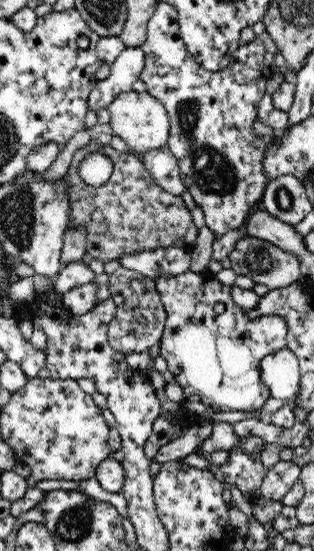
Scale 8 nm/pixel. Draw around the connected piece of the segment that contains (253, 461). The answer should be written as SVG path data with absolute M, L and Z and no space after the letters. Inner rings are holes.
M240 446L228 451L228 462L224 465L209 461L208 471L226 486L233 485L251 505L262 497L262 484L268 470L264 468L261 453L244 453Z

